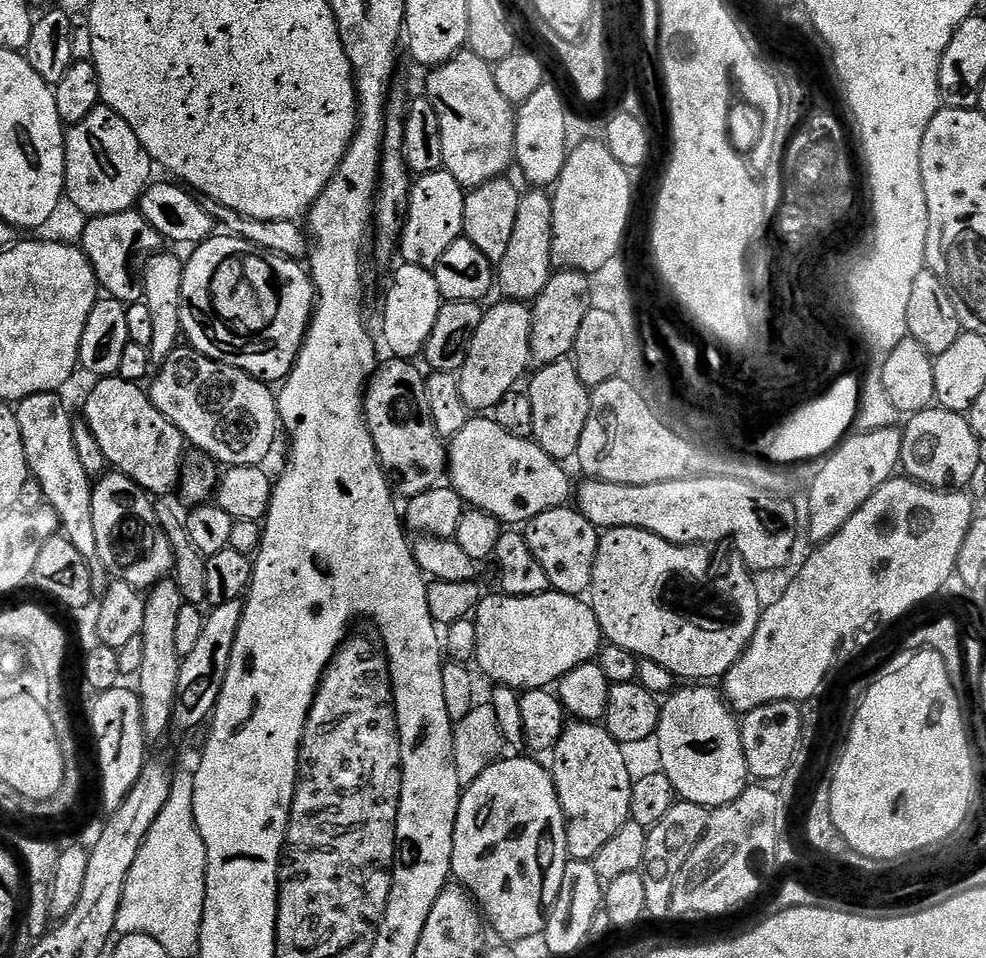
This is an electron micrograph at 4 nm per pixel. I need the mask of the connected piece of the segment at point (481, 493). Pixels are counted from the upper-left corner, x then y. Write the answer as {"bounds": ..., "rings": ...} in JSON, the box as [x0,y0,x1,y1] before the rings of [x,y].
{"bounds":[447,418,574,526],"rings":[[[472,418],[469,419],[466,426],[462,426],[462,430],[457,436],[451,437],[450,443],[447,445],[448,450],[448,471],[447,479],[450,481],[451,487],[455,488],[456,493],[463,498],[465,505],[471,506],[473,509],[484,512],[498,520],[504,526],[523,526],[532,520],[538,514],[542,514],[546,510],[554,510],[555,508],[565,507],[573,499],[574,484],[572,488],[572,480],[568,477],[568,472],[563,463],[554,458],[550,458],[550,454],[546,454],[546,450],[542,450],[536,444],[536,441],[529,438],[514,438],[514,434],[506,434],[506,430],[502,430],[502,426],[498,426],[498,422],[494,418]]]}

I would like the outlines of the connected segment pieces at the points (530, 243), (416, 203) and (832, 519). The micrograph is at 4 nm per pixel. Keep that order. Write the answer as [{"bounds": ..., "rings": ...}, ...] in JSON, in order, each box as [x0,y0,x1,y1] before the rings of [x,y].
[{"bounds":[498,190,554,302],"rings":[[[528,190],[518,202],[518,218],[514,221],[514,235],[506,258],[498,262],[498,288],[510,300],[535,302],[546,290],[554,271],[552,263],[552,198],[544,190]]]},{"bounds":[398,170,466,269],"rings":[[[441,170],[415,177],[408,203],[408,217],[398,245],[398,256],[401,256],[399,259],[403,263],[435,269],[442,254],[446,254],[454,241],[464,236],[465,195],[466,189],[449,172]]]},{"bounds":[806,427,903,542],"rings":[[[899,427],[876,429],[873,432],[857,431],[848,434],[829,454],[823,457],[822,465],[808,488],[808,508],[812,517],[807,517],[806,528],[816,542],[829,540],[863,504],[872,497],[886,481],[893,479],[901,467],[903,431]]]}]

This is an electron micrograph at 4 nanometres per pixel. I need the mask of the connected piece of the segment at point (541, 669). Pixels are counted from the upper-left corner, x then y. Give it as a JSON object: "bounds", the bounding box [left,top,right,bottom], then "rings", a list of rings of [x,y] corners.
{"bounds":[474,590,605,690],"rings":[[[555,590],[537,596],[495,595],[485,595],[474,613],[476,622],[474,664],[477,669],[480,667],[490,679],[497,680],[508,688],[548,690],[566,674],[570,674],[570,670],[583,664],[593,663],[599,657],[602,645],[605,643],[604,631],[600,629],[598,618],[587,599],[562,594]]]}

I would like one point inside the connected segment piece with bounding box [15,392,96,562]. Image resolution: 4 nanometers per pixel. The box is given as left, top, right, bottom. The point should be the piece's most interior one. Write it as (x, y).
(47, 436)

